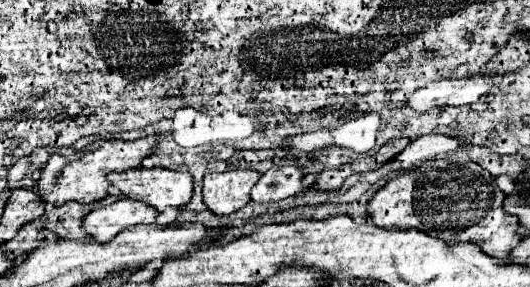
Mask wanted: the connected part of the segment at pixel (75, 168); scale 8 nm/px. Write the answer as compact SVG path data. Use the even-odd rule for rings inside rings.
M149 135L141 137L135 141L119 141L119 139L109 139L109 141L95 141L87 145L81 153L75 157L59 157L53 155L41 169L41 179L37 181L37 195L51 205L63 205L67 201L79 201L79 203L93 203L103 197L107 197L109 181L105 179L107 173L111 171L125 171L125 169L135 169L141 165L143 157L149 157L159 141L159 135Z

